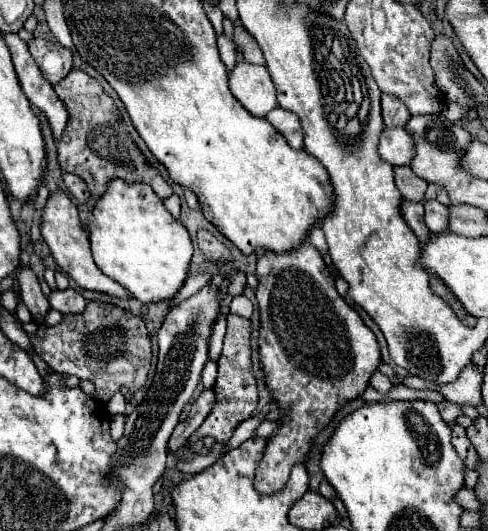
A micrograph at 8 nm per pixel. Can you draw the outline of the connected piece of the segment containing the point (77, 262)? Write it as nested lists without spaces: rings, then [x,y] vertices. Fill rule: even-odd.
[[[54,192],[48,200],[46,206],[42,208],[40,214],[40,234],[44,238],[44,242],[48,244],[56,264],[62,268],[62,272],[66,272],[68,278],[72,278],[80,288],[86,290],[98,290],[98,292],[108,292],[112,296],[120,296],[120,298],[128,298],[128,292],[114,282],[112,278],[104,276],[104,272],[94,264],[92,254],[90,254],[90,242],[88,242],[88,234],[86,230],[80,226],[80,218],[78,218],[78,210],[74,206],[74,202],[64,194],[64,192]]]

